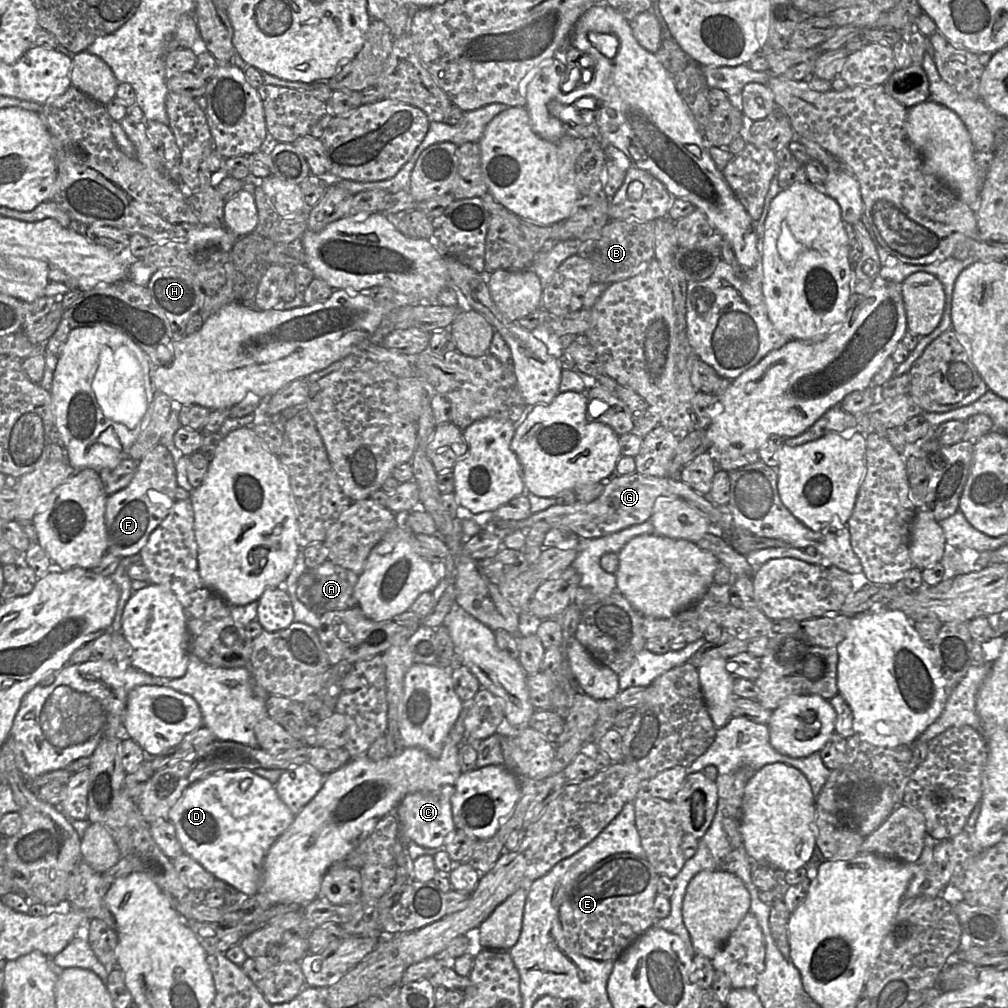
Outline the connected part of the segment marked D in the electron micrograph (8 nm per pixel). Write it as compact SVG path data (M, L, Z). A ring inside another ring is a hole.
M250 770L225 771L210 775L185 789L169 811L184 853L191 856L215 878L246 896L258 893L263 862L270 847L292 824L295 815L280 799L275 786Z

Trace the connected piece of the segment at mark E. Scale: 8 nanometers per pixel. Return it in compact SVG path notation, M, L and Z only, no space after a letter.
M632 853L609 856L580 875L559 908L569 947L597 961L616 961L644 932L655 925L653 905L659 874L646 858Z

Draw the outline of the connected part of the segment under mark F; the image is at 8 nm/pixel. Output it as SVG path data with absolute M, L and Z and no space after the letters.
M158 444L138 461L131 482L125 488L107 497L105 509L107 552L119 558L139 554L150 534L171 511L176 501L177 487L173 455L167 447Z

